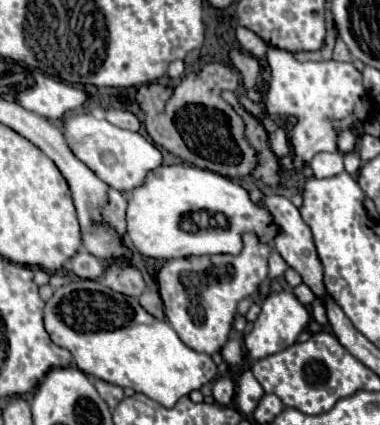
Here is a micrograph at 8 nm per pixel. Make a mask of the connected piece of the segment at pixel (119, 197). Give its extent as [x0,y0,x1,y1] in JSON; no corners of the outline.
[102,189,126,235]

